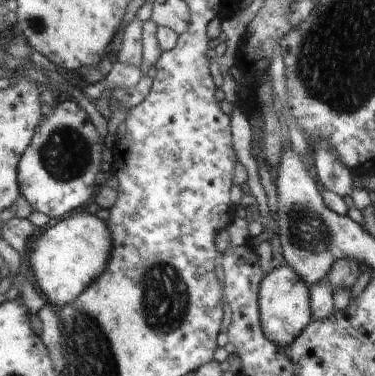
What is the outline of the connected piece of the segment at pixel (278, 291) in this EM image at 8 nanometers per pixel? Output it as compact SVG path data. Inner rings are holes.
M289 264L271 268L269 274L260 283L259 291L260 319L264 334L273 343L281 347L292 345L292 341L312 322L314 312L311 302L311 288Z

